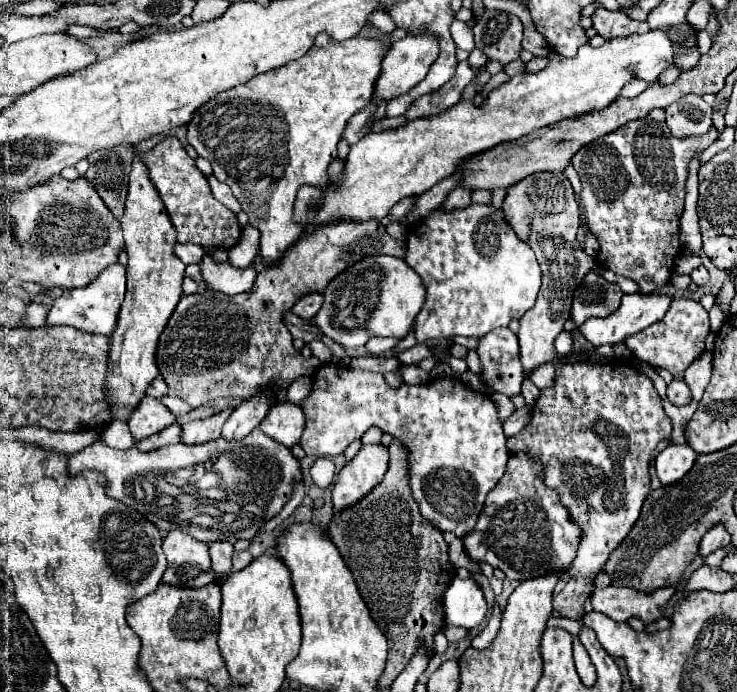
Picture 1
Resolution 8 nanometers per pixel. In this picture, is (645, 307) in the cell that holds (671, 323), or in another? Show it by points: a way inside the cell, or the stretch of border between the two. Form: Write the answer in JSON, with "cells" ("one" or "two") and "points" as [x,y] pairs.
{"cells":"two","points":[[624,343],[626,338],[636,335],[639,331],[649,327],[649,325],[660,321],[669,310],[673,298]]}

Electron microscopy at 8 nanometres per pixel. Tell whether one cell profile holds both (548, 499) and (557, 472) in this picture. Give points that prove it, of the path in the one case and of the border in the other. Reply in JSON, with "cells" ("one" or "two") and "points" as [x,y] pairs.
{"cells":"two","points":[[523,453],[543,466],[545,485],[557,490],[561,505],[565,506],[571,521],[576,523],[577,527]]}

